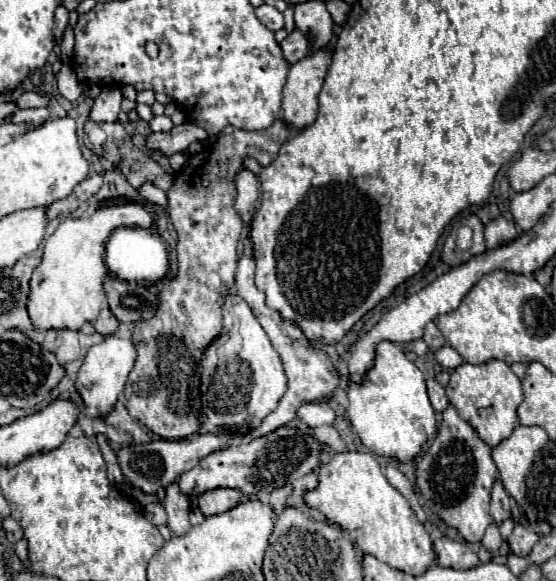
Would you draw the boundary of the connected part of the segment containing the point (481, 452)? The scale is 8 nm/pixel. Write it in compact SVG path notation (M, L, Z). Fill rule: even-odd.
M449 405L443 411L443 421L433 445L423 453L421 463L417 463L415 493L421 495L423 507L447 527L453 527L465 541L477 543L493 523L489 507L497 477L499 473L491 457L491 447L485 445L475 429L457 415L453 405Z

